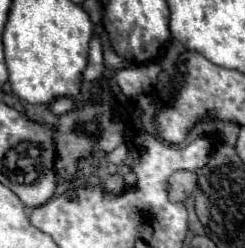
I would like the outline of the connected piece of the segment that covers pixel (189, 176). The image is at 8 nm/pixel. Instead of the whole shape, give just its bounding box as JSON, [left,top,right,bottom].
[167,171,197,201]

